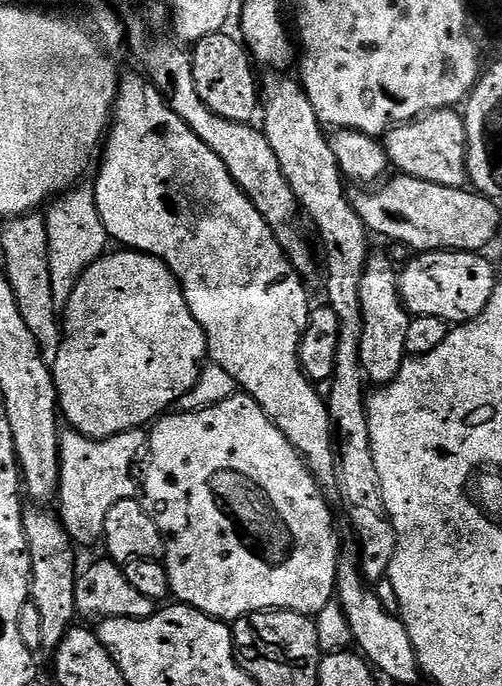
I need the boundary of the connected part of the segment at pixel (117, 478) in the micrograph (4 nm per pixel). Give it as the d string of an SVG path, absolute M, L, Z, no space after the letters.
M135 428L117 436L107 436L104 440L95 440L75 430L64 430L60 433L60 490L58 501L58 515L68 532L68 537L77 546L83 544L99 545L104 538L106 514L123 500L133 499L138 492L138 484L132 481L132 463L140 456L140 451L145 451L150 436L144 428Z

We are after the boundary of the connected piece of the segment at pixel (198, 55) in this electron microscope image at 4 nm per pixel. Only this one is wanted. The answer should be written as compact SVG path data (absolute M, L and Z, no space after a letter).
M227 31L210 34L202 38L191 49L194 86L198 86L198 98L222 118L239 124L252 124L257 119L262 104L262 92L258 87L258 76L252 73L254 61L245 45Z

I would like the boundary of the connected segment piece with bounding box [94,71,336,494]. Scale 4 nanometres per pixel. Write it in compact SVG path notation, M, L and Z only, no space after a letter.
M139 71L136 72L128 72L125 76L123 73L119 77L116 102L110 112L112 121L106 133L106 145L102 150L104 162L100 166L100 173L97 174L96 181L94 181L98 214L102 214L102 226L106 226L109 237L115 243L116 240L120 243L117 245L128 250L147 252L149 256L158 257L175 274L177 282L180 283L180 289L184 291L186 302L190 306L190 314L194 314L198 326L202 326L202 330L206 334L211 363L222 366L222 370L226 370L226 374L230 374L230 378L234 378L237 385L247 395L254 397L258 406L262 406L264 413L274 422L274 426L278 426L278 430L282 430L285 438L295 446L296 453L302 457L305 466L311 470L312 476L315 477L325 493L335 493L336 446L334 443L334 425L328 413L325 397L323 395L320 397L316 393L317 385L308 379L300 364L300 343L308 325L310 311L308 292L304 289L307 288L306 282L294 270L294 266L282 250L278 238L274 238L266 218L262 214L258 214L254 202L250 202L248 195L234 182L234 178L222 162L222 158L218 158L218 154L214 154L214 150L210 150L210 146L206 146L206 142L202 142L202 138L198 138L198 134L194 134L194 130L190 130L190 126L186 126L186 122L182 122L182 118L178 118L178 114L174 114L174 110L164 101L164 95L152 85L147 75L141 74Z

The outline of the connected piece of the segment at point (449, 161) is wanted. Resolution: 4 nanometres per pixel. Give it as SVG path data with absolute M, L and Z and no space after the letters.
M451 108L428 112L406 124L397 124L383 137L382 143L388 155L389 165L397 173L422 178L422 182L434 182L434 186L463 188L468 184L468 139L463 115Z

